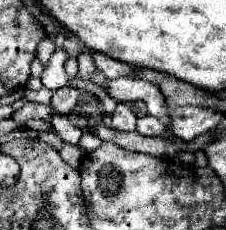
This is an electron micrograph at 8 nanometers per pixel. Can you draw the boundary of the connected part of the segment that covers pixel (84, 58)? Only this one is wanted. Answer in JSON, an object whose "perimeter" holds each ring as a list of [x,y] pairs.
{"perimeter":[[[81,53],[77,59],[79,59],[79,73],[77,73],[77,77],[89,79],[89,77],[97,71],[97,67],[95,67],[91,55],[89,55],[89,53]]]}

